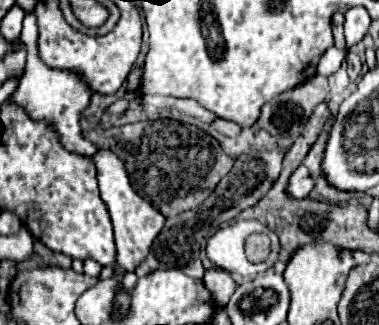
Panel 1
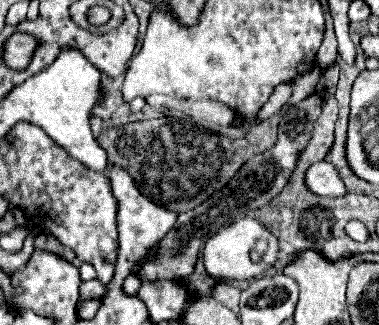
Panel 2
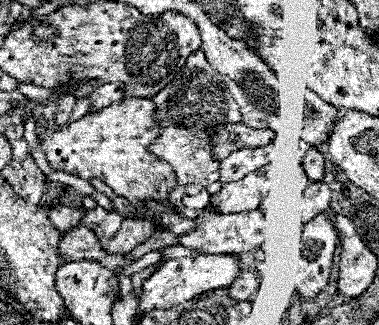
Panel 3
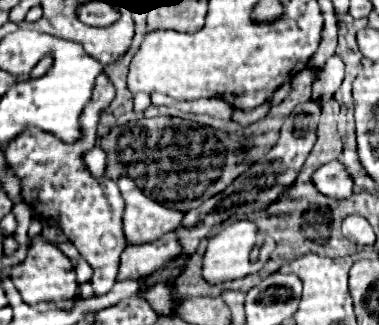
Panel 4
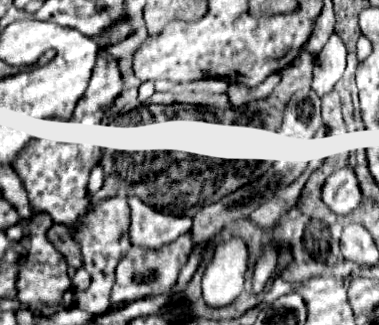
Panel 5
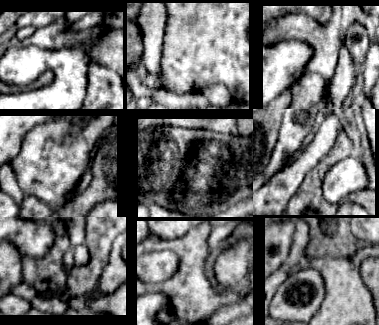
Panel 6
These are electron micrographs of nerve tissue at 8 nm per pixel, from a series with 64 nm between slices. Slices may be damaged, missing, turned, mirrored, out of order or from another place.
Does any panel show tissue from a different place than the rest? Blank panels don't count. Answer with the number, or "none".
3

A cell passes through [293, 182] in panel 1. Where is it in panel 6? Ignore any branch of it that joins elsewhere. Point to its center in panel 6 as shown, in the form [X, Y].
[348, 177]

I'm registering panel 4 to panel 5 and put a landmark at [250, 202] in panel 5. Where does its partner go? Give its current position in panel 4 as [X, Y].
[250, 197]

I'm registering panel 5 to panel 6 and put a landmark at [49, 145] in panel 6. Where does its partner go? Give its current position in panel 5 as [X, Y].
[59, 147]

